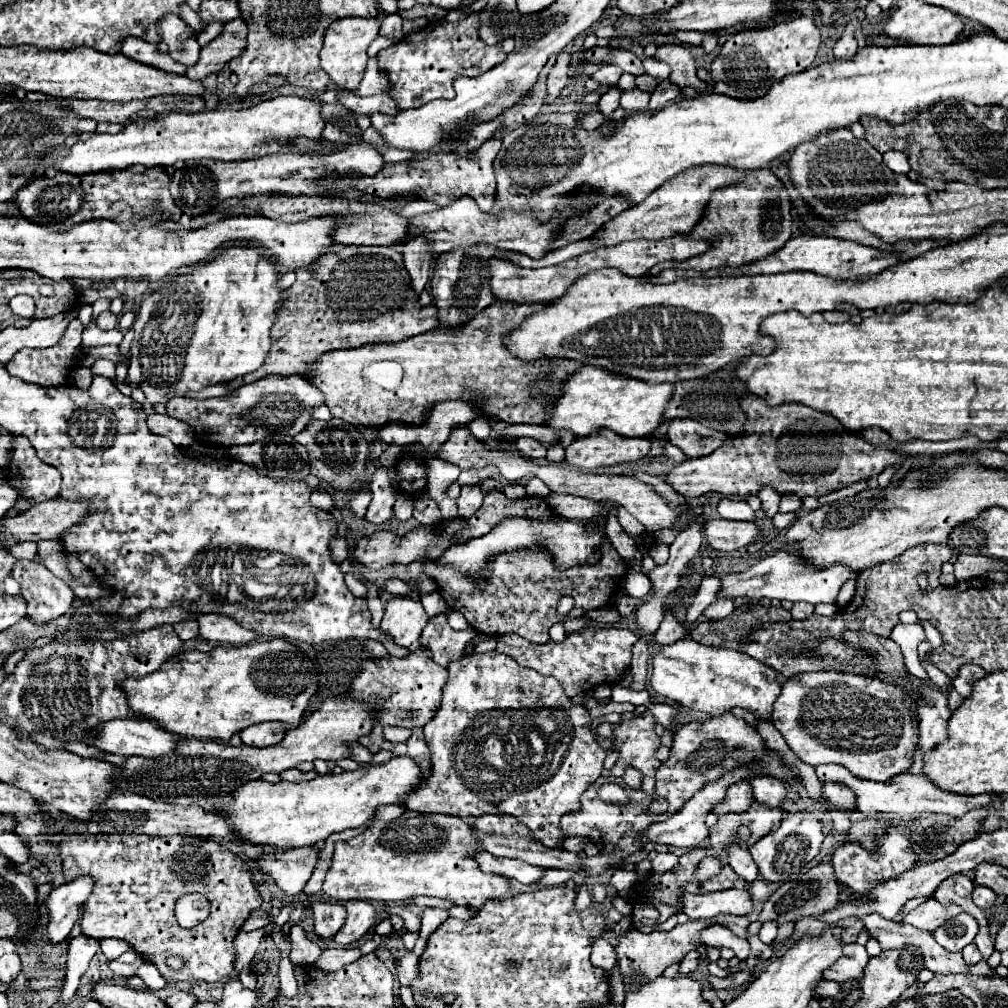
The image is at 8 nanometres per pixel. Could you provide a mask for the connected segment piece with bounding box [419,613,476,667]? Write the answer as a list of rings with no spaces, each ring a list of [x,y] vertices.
[[[439,613],[429,619],[425,625],[419,645],[427,651],[431,651],[431,657],[435,663],[441,667],[447,667],[453,661],[459,661],[464,655],[464,649],[468,641],[476,635],[476,631],[471,628],[470,632],[455,631],[445,613]]]

